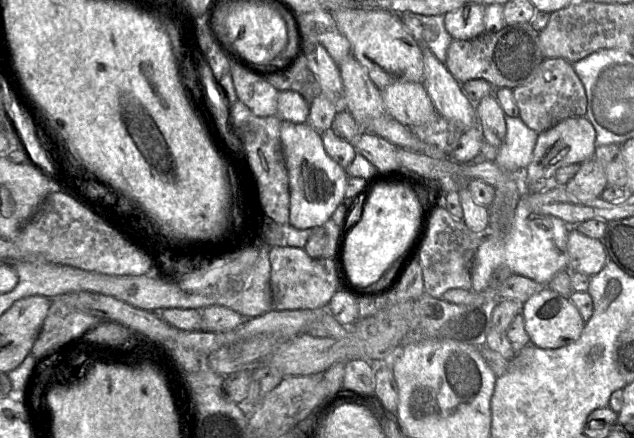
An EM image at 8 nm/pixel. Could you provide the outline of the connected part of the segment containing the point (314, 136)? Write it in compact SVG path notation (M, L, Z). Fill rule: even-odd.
M281 121L280 139L289 178L289 224L296 229L320 226L345 201L348 174L327 154L321 134L309 124Z

